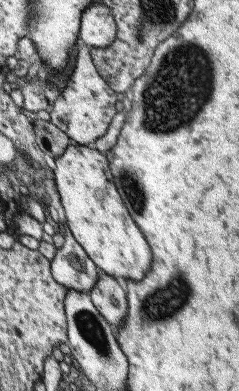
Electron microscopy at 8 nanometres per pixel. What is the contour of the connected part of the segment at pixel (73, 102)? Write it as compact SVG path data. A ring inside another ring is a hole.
M88 45L79 47L76 64L67 86L55 100L53 109L49 111L50 123L53 123L58 129L62 129L72 139L73 143L85 146L105 135L111 120L117 113L115 105L122 97L118 92L113 91L99 75L93 63L91 48Z

